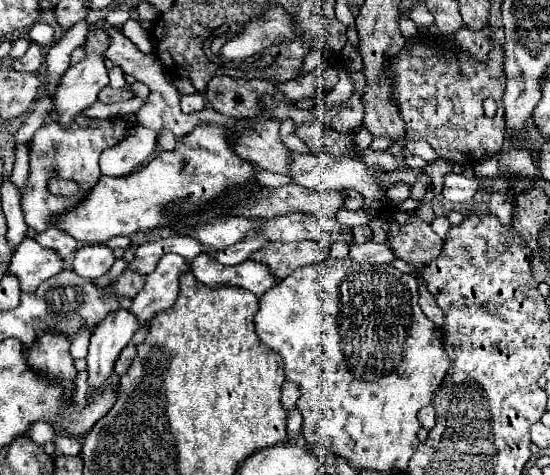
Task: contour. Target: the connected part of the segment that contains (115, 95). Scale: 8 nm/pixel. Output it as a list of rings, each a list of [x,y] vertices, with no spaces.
[[[104,86],[98,94],[98,100],[102,104],[114,104],[114,102],[120,102],[120,100],[130,100],[134,98],[134,92],[132,90],[126,90],[126,88],[112,88],[112,86]]]

